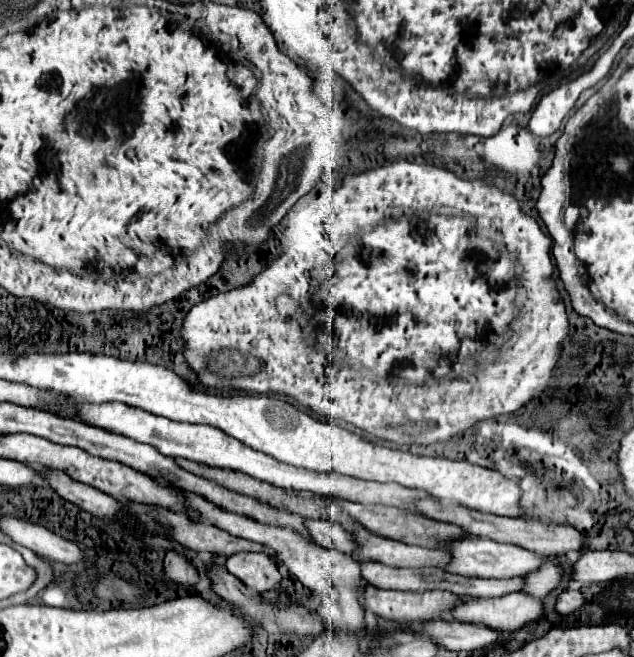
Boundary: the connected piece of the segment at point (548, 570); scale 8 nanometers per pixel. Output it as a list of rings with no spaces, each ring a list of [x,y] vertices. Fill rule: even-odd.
[[[552,560],[552,562],[546,562],[534,574],[528,574],[524,578],[526,578],[526,590],[524,592],[534,594],[536,598],[544,598],[562,584],[564,566],[558,560]]]

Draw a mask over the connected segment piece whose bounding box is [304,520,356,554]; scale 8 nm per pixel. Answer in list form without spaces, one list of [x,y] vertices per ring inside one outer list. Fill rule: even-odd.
[[[304,520],[304,526],[316,544],[332,550],[342,550],[346,554],[354,552],[356,542],[350,534],[346,534],[346,530],[342,530],[342,526],[334,526],[334,522],[314,522],[314,520]]]

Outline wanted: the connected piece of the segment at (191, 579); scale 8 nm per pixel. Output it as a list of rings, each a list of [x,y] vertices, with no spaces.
[[[168,550],[166,552],[166,558],[164,558],[164,570],[166,570],[166,576],[178,584],[188,584],[188,586],[194,586],[198,582],[198,570],[196,566],[180,552],[176,550]]]

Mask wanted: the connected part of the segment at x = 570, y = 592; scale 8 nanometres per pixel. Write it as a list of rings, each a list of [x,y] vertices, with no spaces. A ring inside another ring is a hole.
[[[568,588],[564,590],[560,596],[558,596],[558,604],[556,604],[556,610],[562,614],[562,616],[570,616],[572,612],[578,612],[582,610],[586,604],[584,600],[584,594],[580,590],[574,590],[574,588]]]

